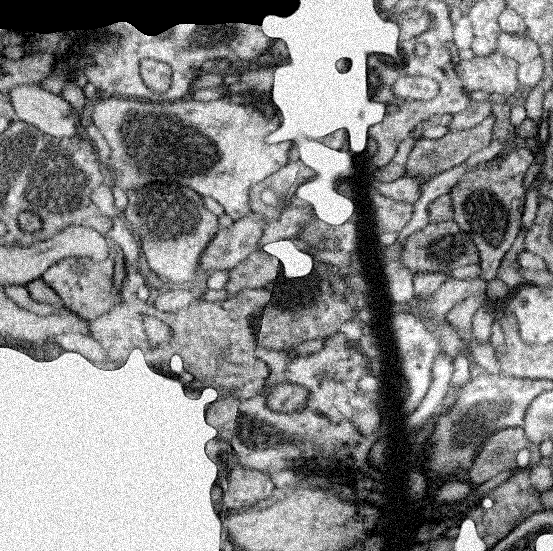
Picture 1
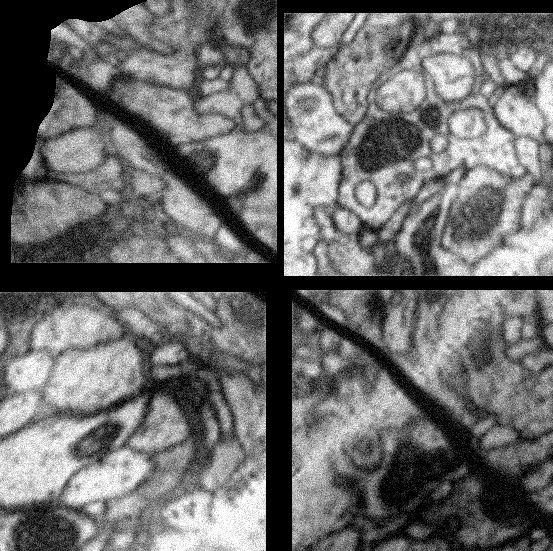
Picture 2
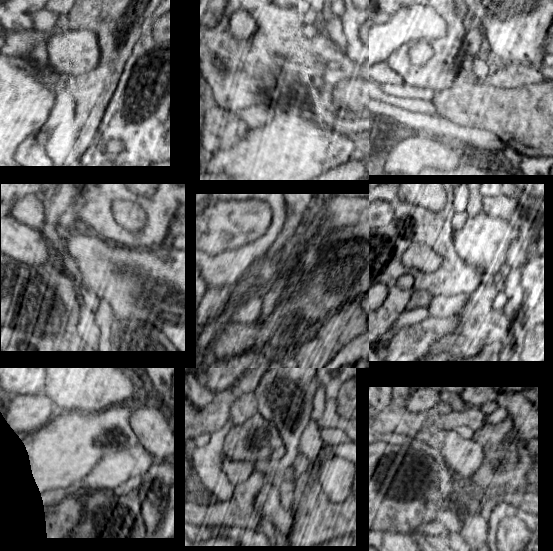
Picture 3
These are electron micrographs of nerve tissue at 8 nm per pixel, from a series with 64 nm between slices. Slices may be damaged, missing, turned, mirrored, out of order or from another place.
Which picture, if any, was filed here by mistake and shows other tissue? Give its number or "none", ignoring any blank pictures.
none

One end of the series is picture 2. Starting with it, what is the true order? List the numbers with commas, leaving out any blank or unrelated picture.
2, 3, 1

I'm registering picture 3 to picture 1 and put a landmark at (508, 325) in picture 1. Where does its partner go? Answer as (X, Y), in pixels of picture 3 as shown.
(309, 494)

